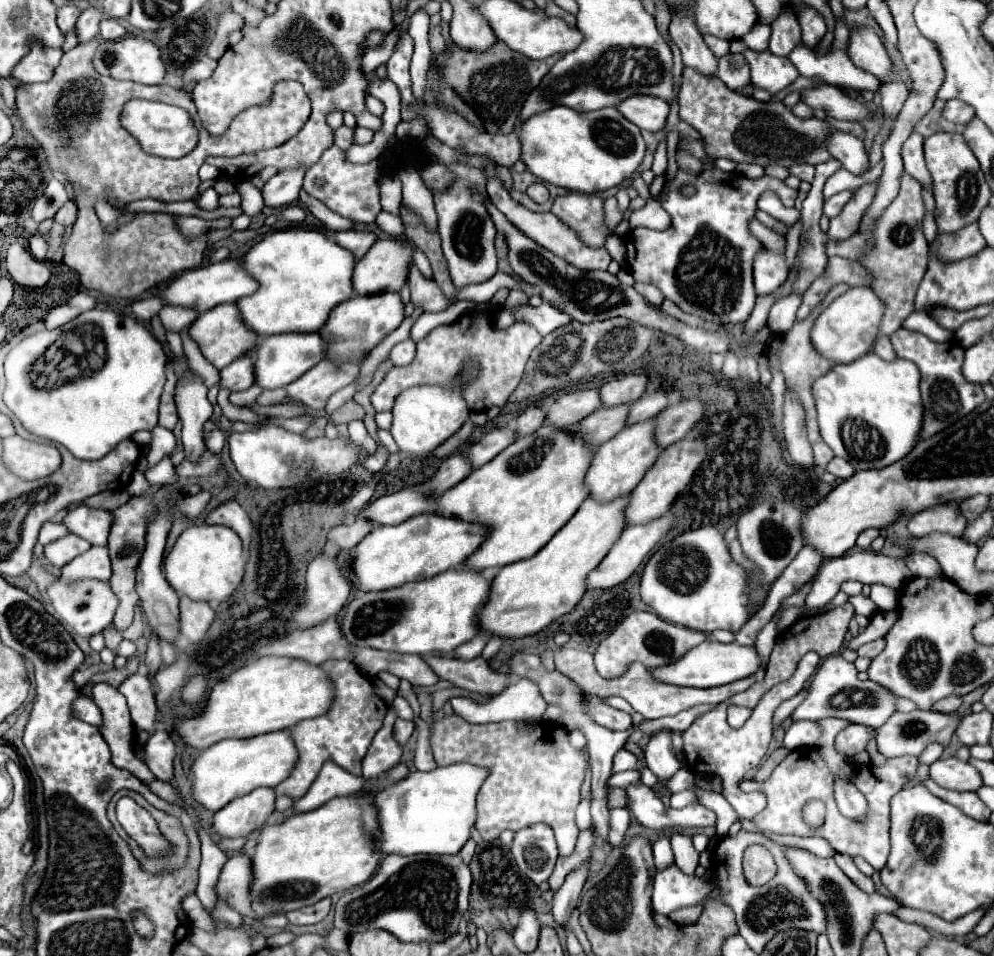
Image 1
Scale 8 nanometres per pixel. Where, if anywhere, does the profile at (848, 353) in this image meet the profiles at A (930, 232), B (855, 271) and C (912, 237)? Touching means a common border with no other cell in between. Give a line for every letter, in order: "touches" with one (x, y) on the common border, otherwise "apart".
A: apart
B: touches (860, 286)
C: touches (884, 307)

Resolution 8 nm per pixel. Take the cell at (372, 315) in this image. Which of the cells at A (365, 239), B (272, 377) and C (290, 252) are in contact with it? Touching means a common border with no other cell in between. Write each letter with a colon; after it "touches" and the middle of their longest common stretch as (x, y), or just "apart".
A: apart
B: touches (325, 341)
C: touches (333, 308)

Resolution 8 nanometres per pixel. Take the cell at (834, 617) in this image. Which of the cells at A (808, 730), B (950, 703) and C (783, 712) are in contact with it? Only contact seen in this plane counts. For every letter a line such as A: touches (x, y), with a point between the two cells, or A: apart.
A: apart
B: apart
C: apart

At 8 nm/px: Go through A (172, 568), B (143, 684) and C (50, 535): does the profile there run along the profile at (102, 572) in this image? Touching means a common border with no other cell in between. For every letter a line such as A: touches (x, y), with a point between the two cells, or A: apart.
A: apart
B: apart
C: apart

